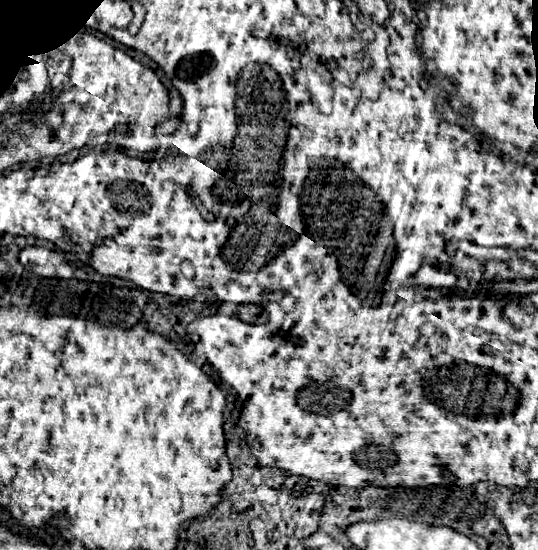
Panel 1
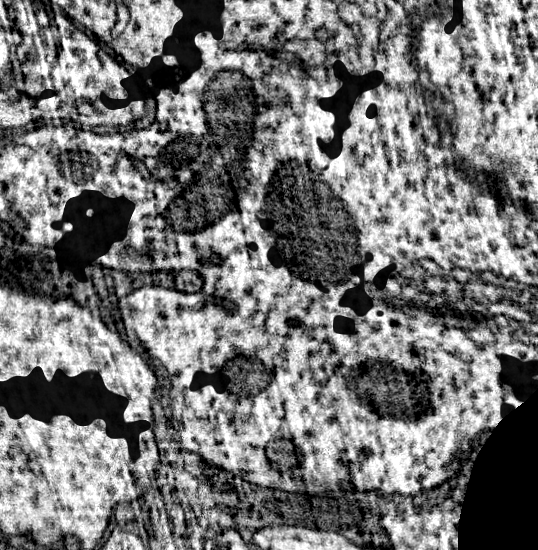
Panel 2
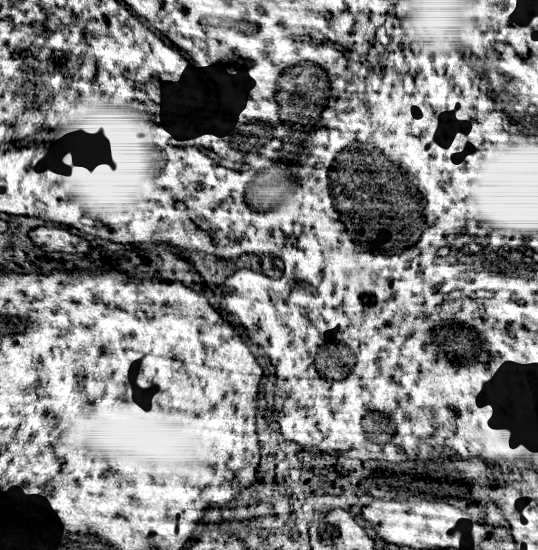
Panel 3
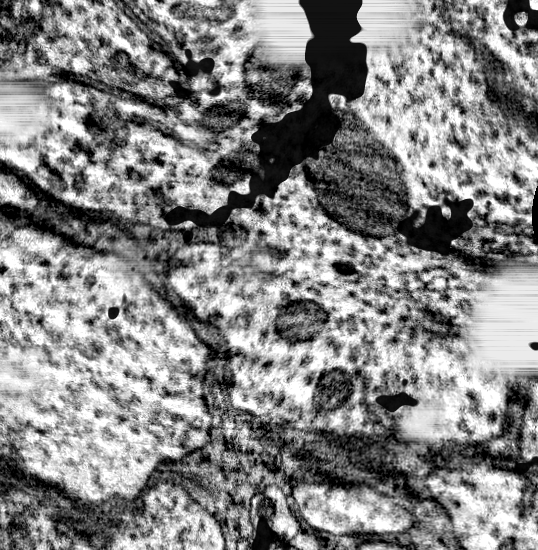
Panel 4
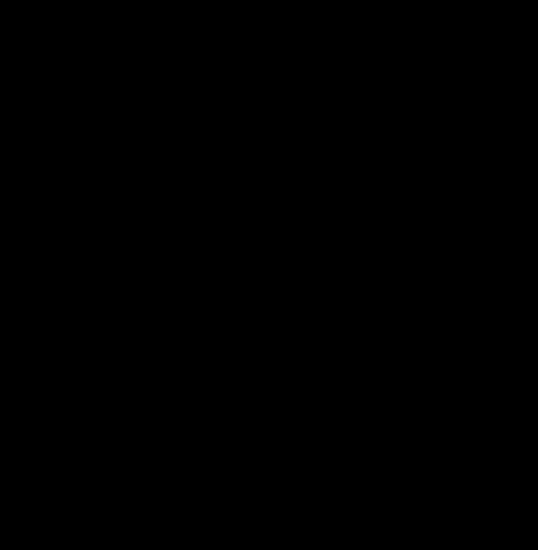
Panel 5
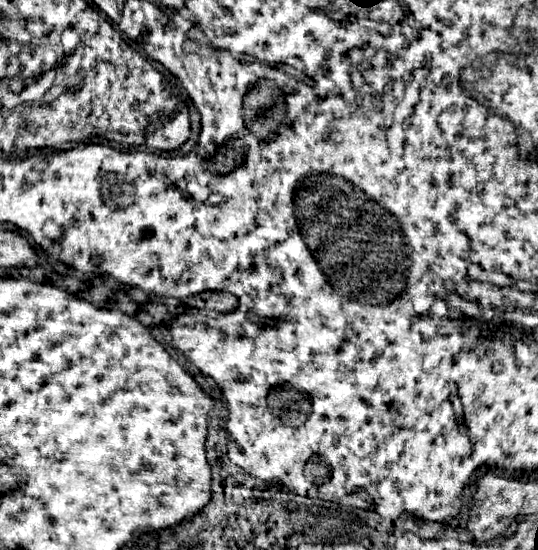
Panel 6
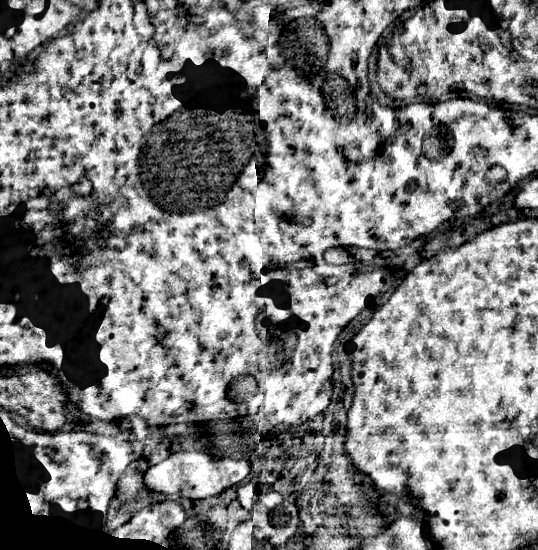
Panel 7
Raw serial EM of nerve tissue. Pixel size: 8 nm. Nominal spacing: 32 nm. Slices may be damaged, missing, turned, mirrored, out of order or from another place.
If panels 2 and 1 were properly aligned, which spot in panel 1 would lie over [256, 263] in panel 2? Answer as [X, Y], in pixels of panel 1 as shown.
[321, 291]

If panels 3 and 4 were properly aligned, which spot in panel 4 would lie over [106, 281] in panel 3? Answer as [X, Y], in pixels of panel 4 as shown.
[40, 248]

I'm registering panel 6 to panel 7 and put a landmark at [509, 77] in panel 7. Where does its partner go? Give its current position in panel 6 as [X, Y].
[49, 119]

